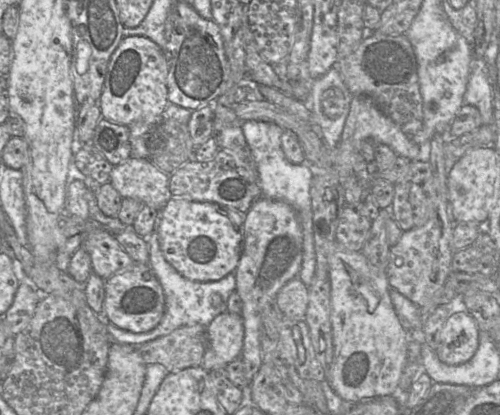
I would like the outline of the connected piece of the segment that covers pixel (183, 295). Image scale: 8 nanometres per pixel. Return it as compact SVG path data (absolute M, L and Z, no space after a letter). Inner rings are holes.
M158 210L154 229L150 235L142 236L146 239L149 245L149 264L153 272L160 282L165 296L164 315L159 324L150 331L135 333L125 329L112 329L117 335L112 336L112 340L123 344L140 345L145 342L154 340L158 337L171 333L178 327L184 325L201 324L207 327L210 322L220 313L227 311L227 302L230 294L236 288L235 271L230 272L223 278L215 281L194 281L180 274L164 257L160 248L158 230L162 219L162 211ZM219 294L222 298L222 305L214 307L211 304L211 296Z

